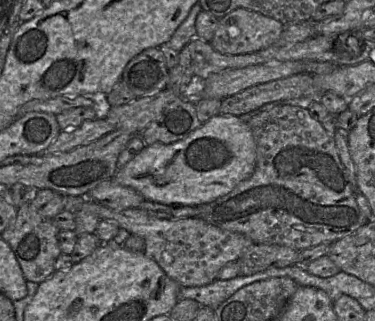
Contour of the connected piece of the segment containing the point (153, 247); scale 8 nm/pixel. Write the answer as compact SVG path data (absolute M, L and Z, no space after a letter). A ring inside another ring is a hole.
M98 203L96 214L100 220L113 220L120 228L142 237L145 241L144 254L181 287L212 283L227 263L237 261L254 244L242 234L222 230L198 217L160 219L140 208L113 210Z

